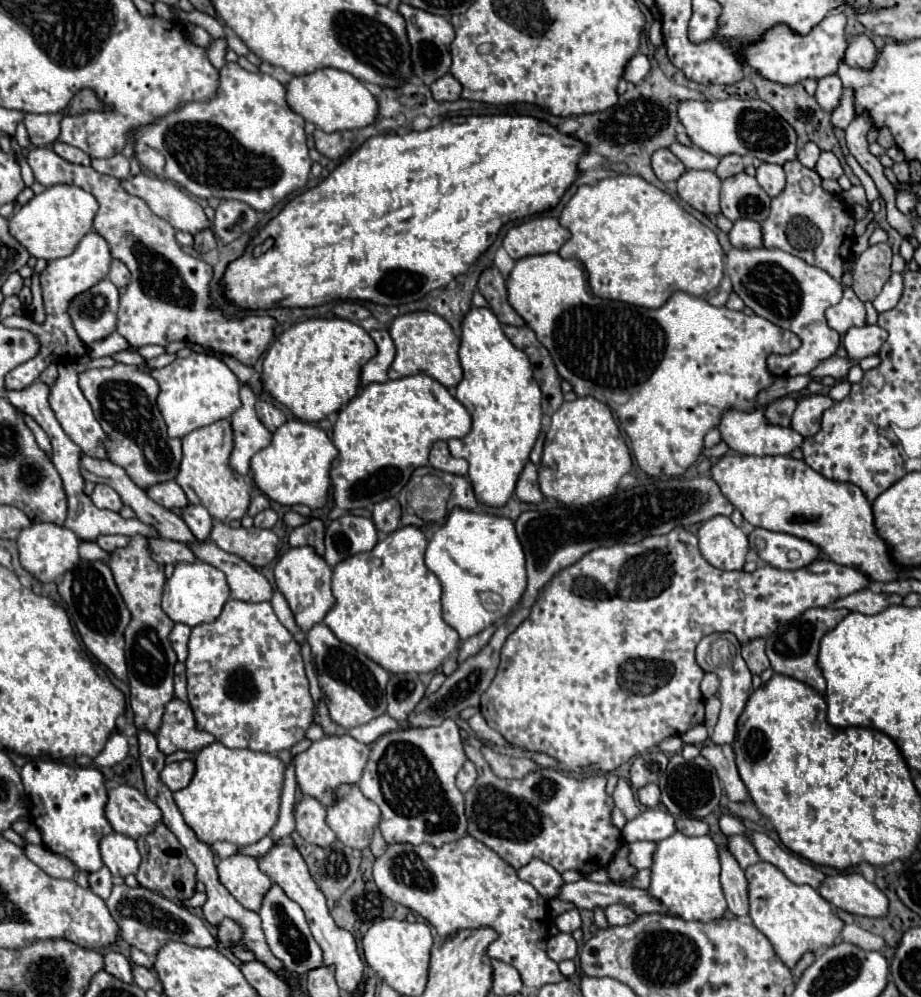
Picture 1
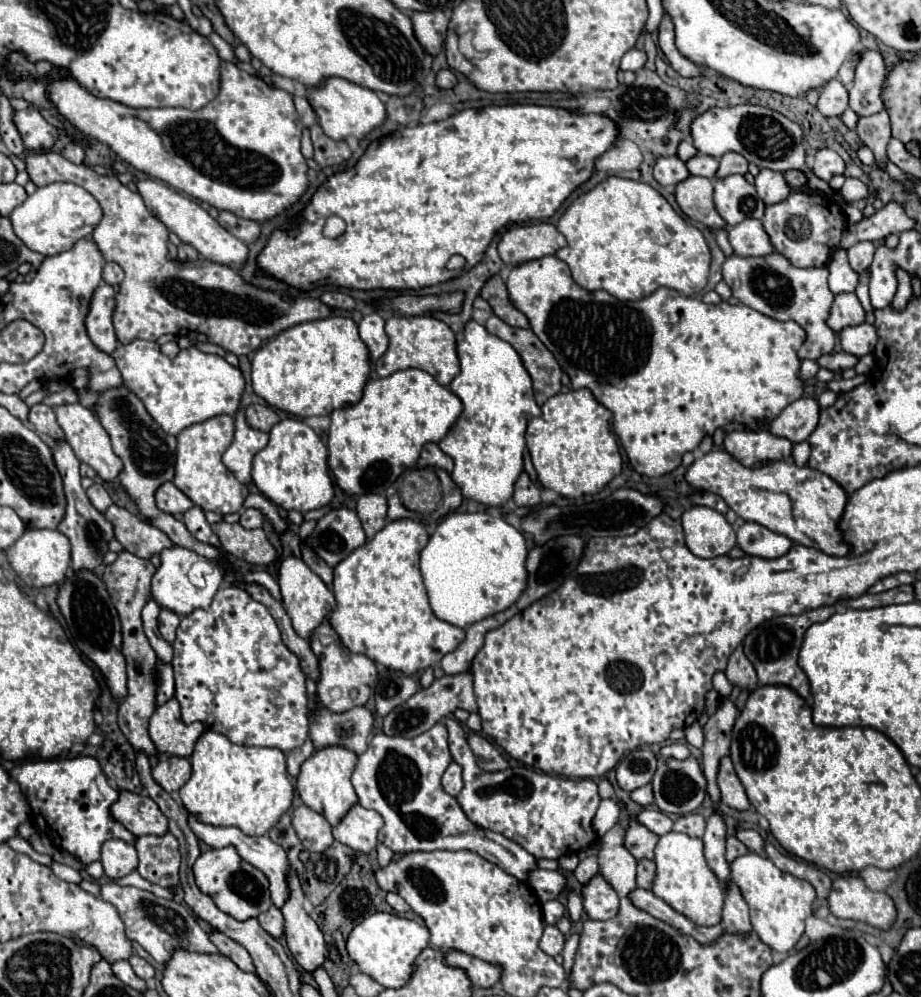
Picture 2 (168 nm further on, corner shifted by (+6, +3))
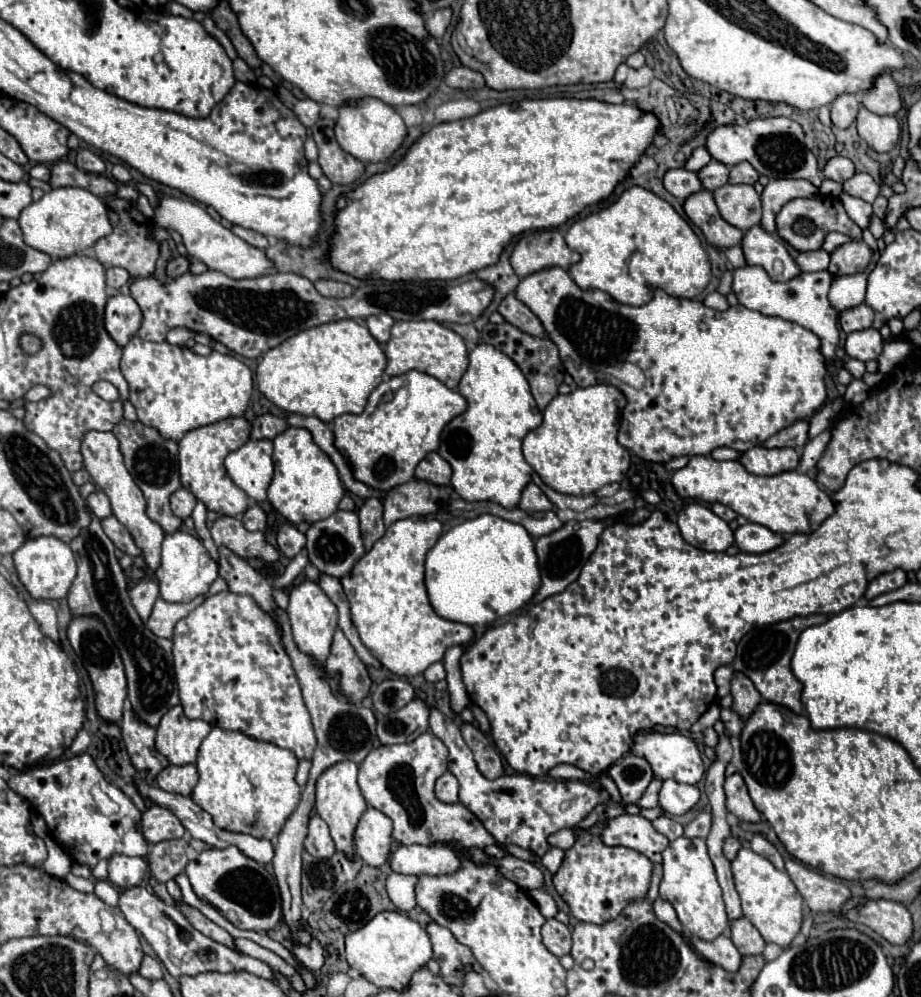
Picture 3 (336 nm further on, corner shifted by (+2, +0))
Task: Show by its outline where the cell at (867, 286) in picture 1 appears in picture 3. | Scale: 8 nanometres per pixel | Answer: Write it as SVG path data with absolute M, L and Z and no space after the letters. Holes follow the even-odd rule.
M858 240L858 242L846 242L838 246L830 254L830 266L828 272L834 276L846 276L846 274L858 274L864 272L870 264L870 248Z

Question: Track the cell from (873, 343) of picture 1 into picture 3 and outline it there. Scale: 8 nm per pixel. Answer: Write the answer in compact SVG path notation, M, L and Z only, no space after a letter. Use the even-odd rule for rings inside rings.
M866 328L860 332L852 332L846 338L846 352L850 358L868 362L868 360L876 360L882 352L882 336L876 328Z

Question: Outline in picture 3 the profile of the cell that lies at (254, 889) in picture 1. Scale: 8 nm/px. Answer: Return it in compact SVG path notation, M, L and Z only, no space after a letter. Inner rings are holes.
M228 846L224 850L208 848L200 852L188 862L184 872L196 896L214 906L236 928L268 932L282 920L282 898L274 874L256 860L244 856L236 846Z

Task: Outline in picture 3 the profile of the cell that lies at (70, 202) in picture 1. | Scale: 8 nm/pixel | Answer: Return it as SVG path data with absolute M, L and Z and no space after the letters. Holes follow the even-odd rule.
M54 188L38 202L32 202L20 214L20 228L24 242L52 258L68 258L94 246L100 238L112 232L108 210L104 202L84 188Z

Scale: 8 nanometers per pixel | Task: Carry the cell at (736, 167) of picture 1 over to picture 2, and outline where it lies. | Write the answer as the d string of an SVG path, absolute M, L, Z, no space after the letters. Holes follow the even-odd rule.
M726 153L722 155L720 159L720 167L716 171L716 177L728 177L728 175L734 175L734 173L746 173L748 171L748 161L740 155L740 153Z

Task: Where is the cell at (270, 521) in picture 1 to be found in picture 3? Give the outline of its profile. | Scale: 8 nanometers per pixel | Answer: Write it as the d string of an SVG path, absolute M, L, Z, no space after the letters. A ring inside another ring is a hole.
M254 504L254 506L250 506L242 514L242 522L244 522L244 526L248 530L260 530L260 532L264 532L266 530L266 512L258 504Z

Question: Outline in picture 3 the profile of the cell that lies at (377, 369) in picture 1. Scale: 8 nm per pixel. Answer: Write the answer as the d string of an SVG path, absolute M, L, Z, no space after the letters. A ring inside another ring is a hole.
M378 314L378 316L370 316L366 320L366 326L370 330L370 334L380 342L384 344L388 338L390 338L390 328L394 324L394 318L388 316L388 314Z

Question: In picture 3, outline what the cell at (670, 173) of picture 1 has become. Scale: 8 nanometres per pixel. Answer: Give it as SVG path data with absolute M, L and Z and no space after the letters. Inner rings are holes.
M686 168L682 170L668 170L664 176L664 188L676 196L678 200L686 200L688 196L702 190L702 184L698 180L696 172L690 172Z

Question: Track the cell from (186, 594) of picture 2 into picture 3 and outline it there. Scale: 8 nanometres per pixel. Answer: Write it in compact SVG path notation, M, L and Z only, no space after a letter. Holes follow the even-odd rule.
M178 530L174 534L166 534L162 542L162 564L156 570L160 598L164 598L166 602L188 602L198 594L206 594L216 578L218 578L216 562L210 558L204 544L192 532Z

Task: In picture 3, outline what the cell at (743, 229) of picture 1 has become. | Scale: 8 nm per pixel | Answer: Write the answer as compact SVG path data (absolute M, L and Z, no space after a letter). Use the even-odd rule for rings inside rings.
M760 226L750 228L744 234L742 250L750 266L762 266L774 282L790 282L800 274L790 252L784 248L780 238L766 234ZM776 264L782 264L782 270L776 270Z

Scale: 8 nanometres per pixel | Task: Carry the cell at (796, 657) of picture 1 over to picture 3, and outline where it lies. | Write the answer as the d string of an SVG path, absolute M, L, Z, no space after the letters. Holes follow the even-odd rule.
M826 614L798 616L798 618L778 622L778 624L770 624L770 626L764 626L764 628L750 630L748 634L744 634L742 640L738 642L736 658L730 664L724 664L714 672L714 682L716 682L716 688L718 688L716 698L726 696L732 676L736 672L742 672L744 676L748 676L754 682L754 686L760 692L764 702L772 702L772 704L790 708L794 714L802 714L802 702L798 698L798 694L802 692L802 684L794 678L794 674L790 674L790 658L794 654L794 642L798 640L798 634L802 632L802 628L822 624L822 622L826 622L826 618L828 618Z

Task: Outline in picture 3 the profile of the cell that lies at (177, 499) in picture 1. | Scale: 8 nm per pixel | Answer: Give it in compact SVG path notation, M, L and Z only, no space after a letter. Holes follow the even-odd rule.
M178 488L172 498L170 498L170 504L172 504L172 512L178 516L178 518L188 518L194 510L194 504L196 504L196 498L190 490L186 488Z

